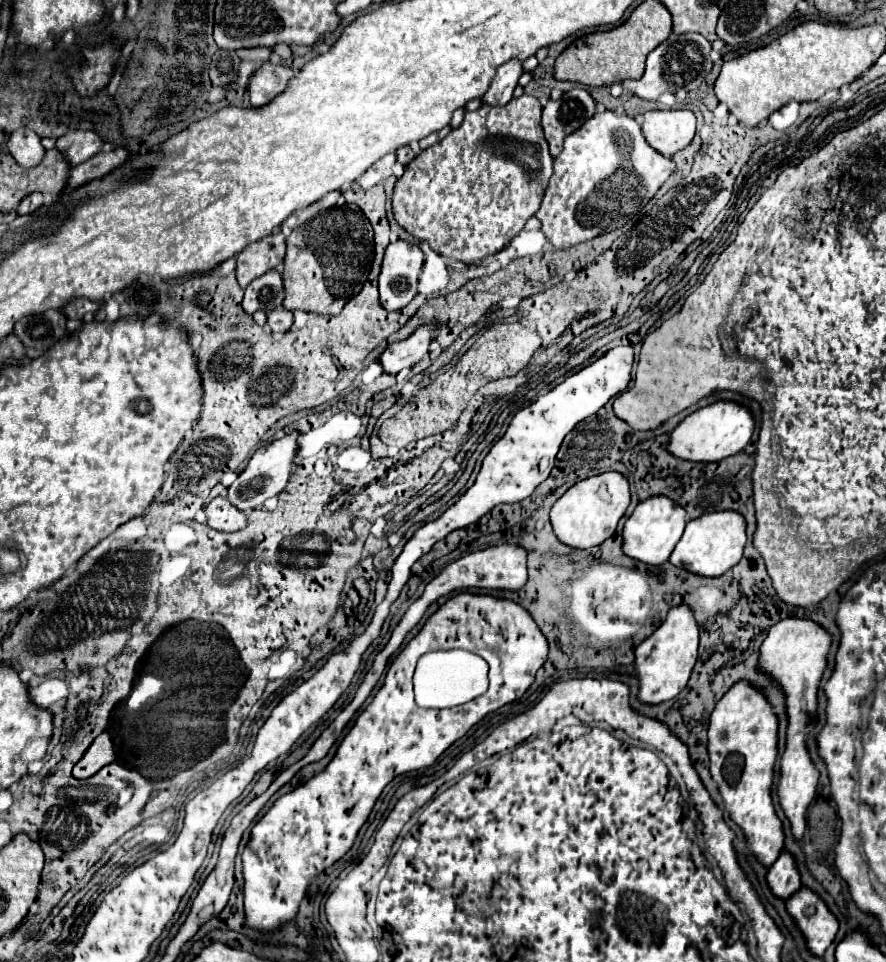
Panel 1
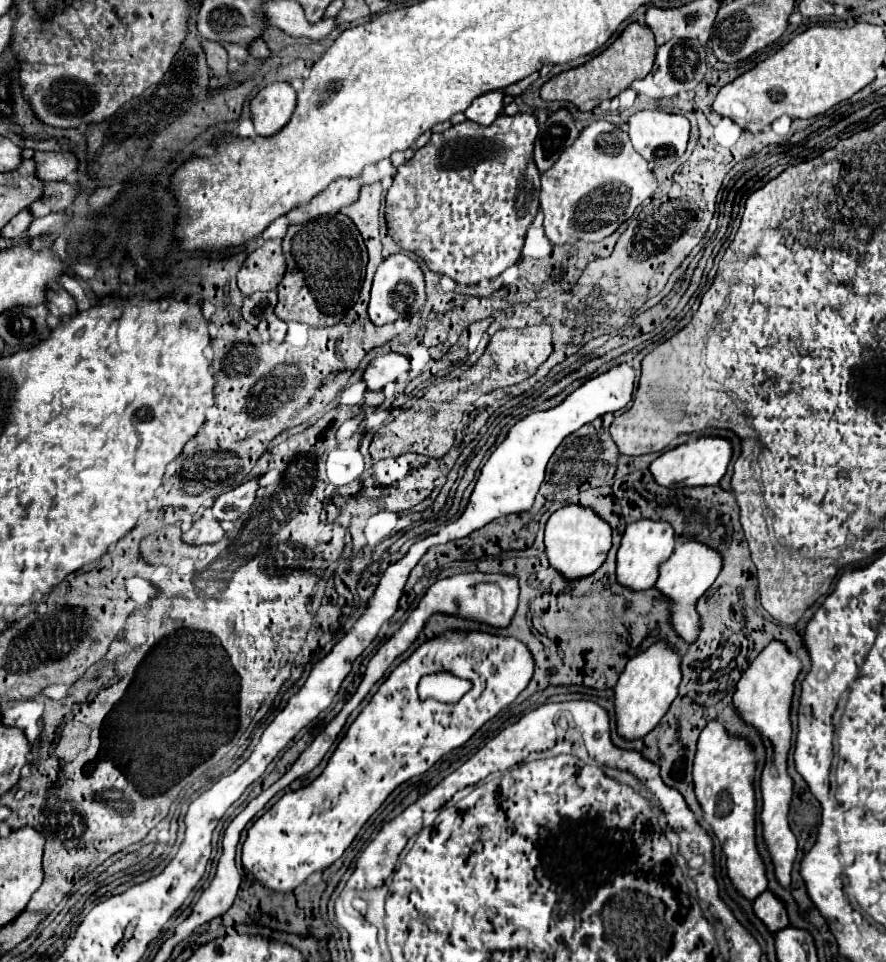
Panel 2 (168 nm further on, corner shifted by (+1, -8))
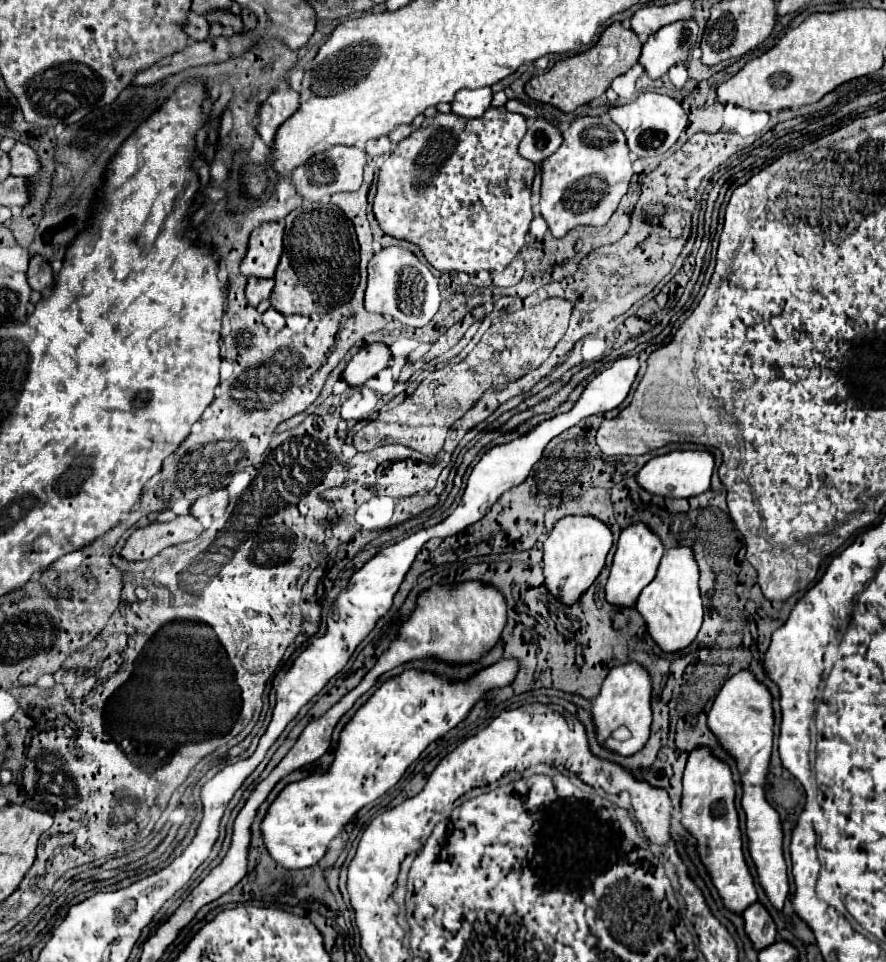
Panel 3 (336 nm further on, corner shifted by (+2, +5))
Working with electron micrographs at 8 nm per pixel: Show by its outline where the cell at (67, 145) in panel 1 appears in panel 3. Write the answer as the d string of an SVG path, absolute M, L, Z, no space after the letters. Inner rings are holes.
M16 142L14 148L8 152L8 156L10 156L10 174L12 176L32 178L40 168L40 162L36 160L36 152L22 142Z

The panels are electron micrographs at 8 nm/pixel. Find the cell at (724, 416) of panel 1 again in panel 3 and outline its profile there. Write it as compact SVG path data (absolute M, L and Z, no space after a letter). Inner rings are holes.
M674 450L670 454L656 456L648 460L642 470L636 474L636 482L650 490L650 494L658 494L662 498L692 498L710 488L710 476L714 470L714 458L706 450Z

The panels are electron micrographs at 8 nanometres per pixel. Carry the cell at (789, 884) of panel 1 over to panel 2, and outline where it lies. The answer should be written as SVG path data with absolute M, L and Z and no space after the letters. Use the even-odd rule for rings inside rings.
M765 889L765 891L755 899L753 909L755 909L757 917L759 917L773 933L777 933L779 929L783 929L783 927L789 925L789 917L787 917L785 903L783 903L775 893L771 893L769 889Z

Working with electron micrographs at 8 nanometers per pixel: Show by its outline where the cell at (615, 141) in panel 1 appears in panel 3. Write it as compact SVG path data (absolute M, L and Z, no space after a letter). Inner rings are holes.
M576 118L568 130L562 132L562 146L544 160L540 196L542 218L556 238L562 238L580 224L604 226L628 192L632 176L632 160L622 130L610 118Z

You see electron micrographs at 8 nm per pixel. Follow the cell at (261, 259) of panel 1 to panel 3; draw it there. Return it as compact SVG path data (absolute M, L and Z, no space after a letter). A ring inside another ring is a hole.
M264 222L262 226L258 226L250 236L248 254L242 260L240 272L244 276L274 278L282 254L282 236L282 222Z

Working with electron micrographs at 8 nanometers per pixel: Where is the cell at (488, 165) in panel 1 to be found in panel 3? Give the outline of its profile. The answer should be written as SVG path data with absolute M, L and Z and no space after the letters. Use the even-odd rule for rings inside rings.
M488 108L484 112L484 116L480 118L462 118L456 114L436 114L432 118L426 118L424 124L414 130L406 140L402 140L396 150L386 158L386 162L382 164L380 172L378 172L378 186L376 186L376 196L374 196L374 204L372 204L372 212L380 224L380 228L388 234L394 236L398 240L406 240L416 244L424 258L440 272L468 272L468 274L476 274L478 270L494 270L498 266L508 266L514 256L520 252L520 248L526 242L526 234L530 228L530 220L532 220L532 178L536 174L536 164L532 164L530 160L524 160L518 154L518 144L524 138L528 130L528 122L524 116L520 114L510 114L506 108Z

